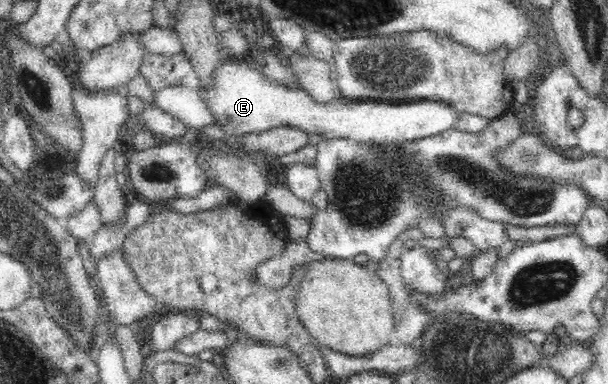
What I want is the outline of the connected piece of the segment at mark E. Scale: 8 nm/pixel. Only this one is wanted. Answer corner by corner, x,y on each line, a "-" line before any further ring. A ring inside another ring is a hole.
223,61
214,70
214,82
210,90
200,91
202,100
211,109
214,121
220,125
228,136
234,141
241,134
257,133
279,126
292,126
307,132
308,134
321,134
323,138
338,139
350,138
357,143
399,144
428,138
446,130
456,127
460,114
452,107
442,104
442,102
412,102
412,104
386,104
384,101
376,100
347,100
335,98
328,104
318,104
304,88
288,88
274,84
263,77
248,62
235,64

